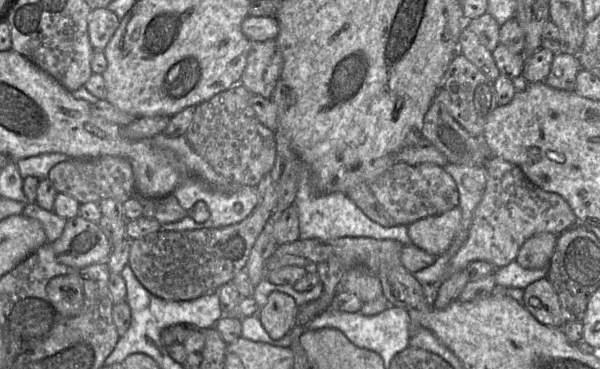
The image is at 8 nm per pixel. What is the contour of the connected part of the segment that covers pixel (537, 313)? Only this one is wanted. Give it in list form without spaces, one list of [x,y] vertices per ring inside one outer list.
[[[546,277],[523,290],[522,303],[543,325],[561,328],[566,324],[558,295]]]

